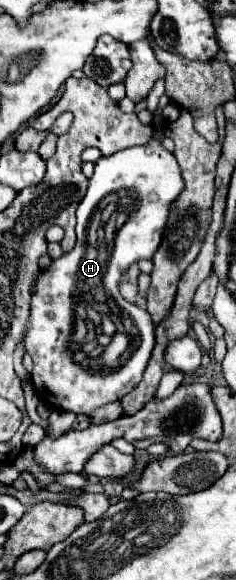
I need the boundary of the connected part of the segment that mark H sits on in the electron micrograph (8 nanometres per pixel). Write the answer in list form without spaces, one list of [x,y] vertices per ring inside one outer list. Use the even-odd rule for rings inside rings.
[[[152,137],[148,145],[128,147],[110,157],[100,157],[94,163],[94,175],[76,211],[76,247],[52,261],[40,275],[36,293],[32,295],[24,343],[34,363],[32,383],[36,395],[48,407],[88,415],[106,403],[122,399],[122,395],[128,395],[142,381],[142,373],[154,349],[154,323],[144,307],[128,303],[120,295],[118,281],[130,263],[152,259],[168,221],[170,201],[176,201],[182,189],[184,177],[180,165],[176,157],[162,147],[158,137]],[[86,291],[106,291],[108,305],[116,305],[112,309],[120,311],[120,325],[126,325],[130,339],[126,363],[108,375],[100,371],[100,365],[96,369],[76,363],[68,351],[74,333],[74,309],[78,297]]]

